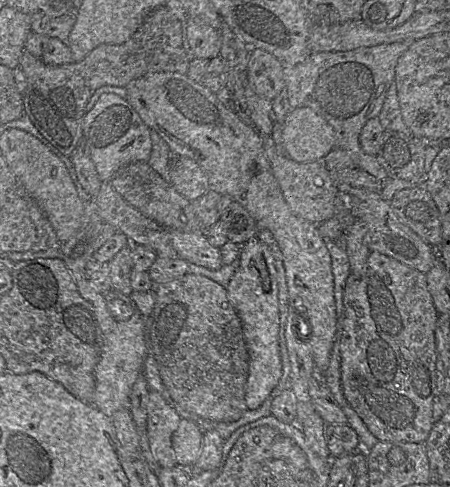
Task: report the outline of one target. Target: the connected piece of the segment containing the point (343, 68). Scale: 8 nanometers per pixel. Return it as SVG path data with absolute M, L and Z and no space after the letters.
M414 41L381 44L350 51L312 53L304 61L284 67L283 75L289 104L293 108L308 107L321 115L333 128L336 147L343 149L356 167L381 182L387 173L377 156L366 154L359 137L369 119L376 118L383 106L388 89L394 81L399 57Z

